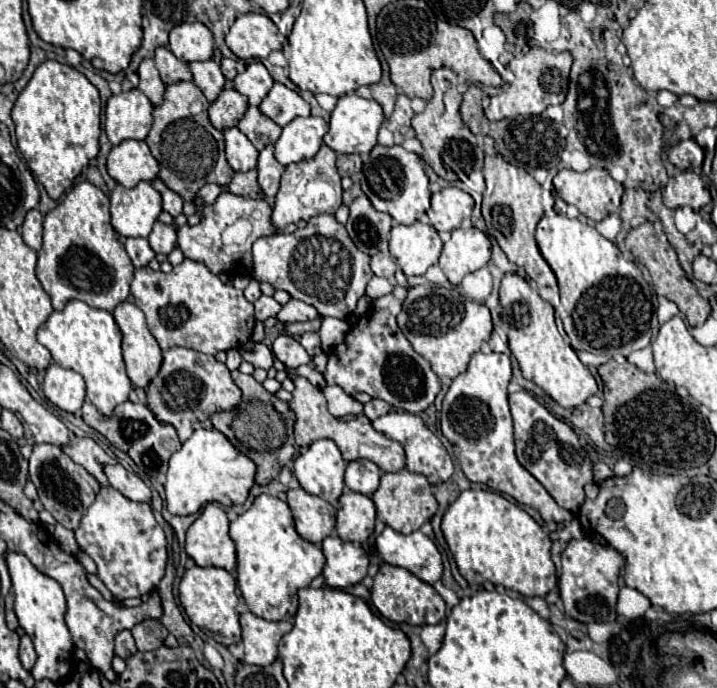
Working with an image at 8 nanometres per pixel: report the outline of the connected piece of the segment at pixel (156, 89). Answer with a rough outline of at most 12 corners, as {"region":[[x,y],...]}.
{"region":[[143,59],[139,89],[153,105],[163,101],[165,83],[153,59]]}

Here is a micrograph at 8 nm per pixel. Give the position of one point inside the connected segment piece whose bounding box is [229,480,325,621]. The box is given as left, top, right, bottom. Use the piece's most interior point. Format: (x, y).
(273, 562)

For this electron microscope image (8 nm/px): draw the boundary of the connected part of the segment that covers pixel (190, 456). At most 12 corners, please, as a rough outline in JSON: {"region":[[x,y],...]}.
{"region":[[215,429],[169,459],[173,515],[241,505],[255,463]]}

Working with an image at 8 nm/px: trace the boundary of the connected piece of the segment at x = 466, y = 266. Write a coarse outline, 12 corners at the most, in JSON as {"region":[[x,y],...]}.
{"region":[[475,227],[455,229],[439,267],[453,285],[485,267],[491,243]]}

